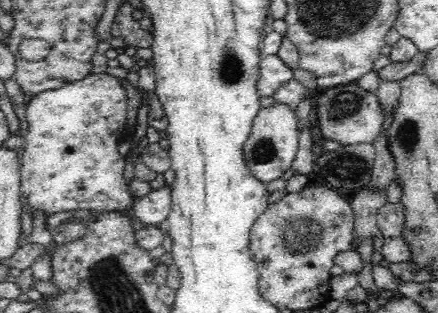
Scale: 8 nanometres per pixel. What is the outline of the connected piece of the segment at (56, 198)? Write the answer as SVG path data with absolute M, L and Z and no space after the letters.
M108 73L89 74L77 82L38 94L26 102L28 133L18 171L21 178L20 190L30 207L44 210L51 215L81 208L131 210L135 199L127 191L127 181L124 179L125 158L117 151L120 138L126 135L126 104L128 96L122 79Z

